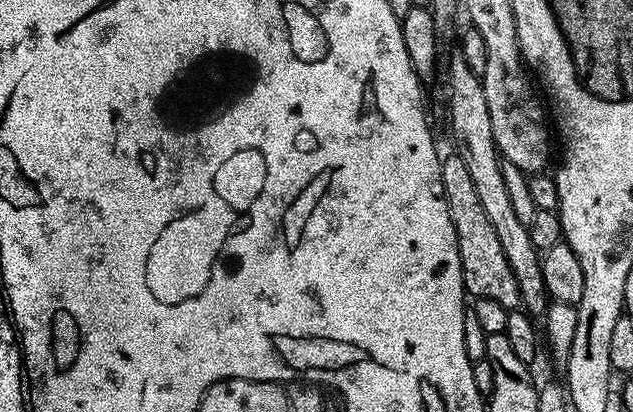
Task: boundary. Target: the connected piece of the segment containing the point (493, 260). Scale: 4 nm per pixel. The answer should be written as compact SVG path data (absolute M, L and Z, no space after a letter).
M456 155L446 156L441 162L441 178L445 202L457 232L466 294L470 298L495 299L495 303L503 303L505 309L516 310L521 304L519 283L515 283L515 275L511 275L511 267L507 267L507 255L503 255L503 247L499 247L499 239L495 231L491 231L491 223L487 223L479 195L475 195L475 187L471 184L471 175L467 175L467 167L463 167L463 159Z

